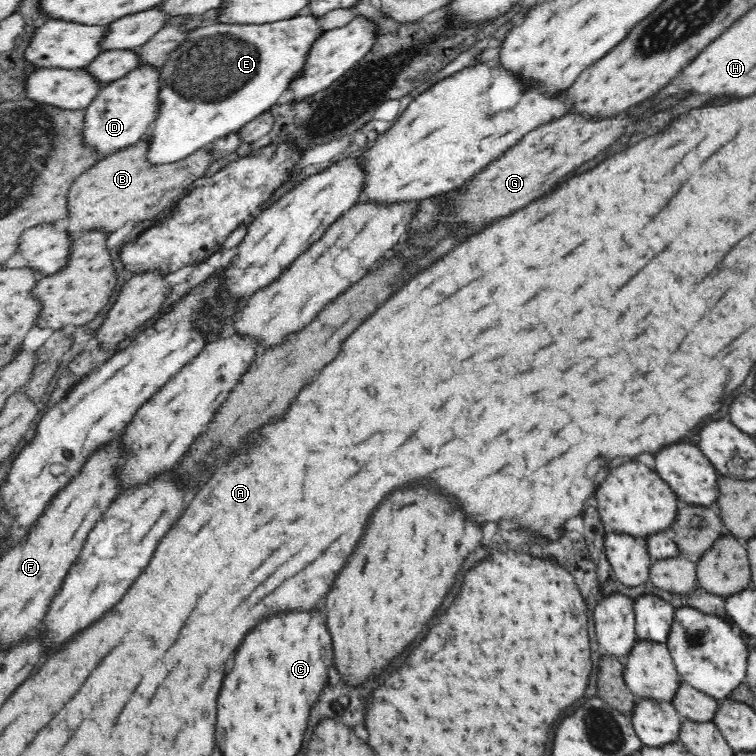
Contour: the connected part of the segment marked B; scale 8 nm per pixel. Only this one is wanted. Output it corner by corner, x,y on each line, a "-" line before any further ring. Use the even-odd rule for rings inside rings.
140,139
136,144
100,159
92,168
83,172
66,194
70,237
75,232
104,231
111,233
126,222
150,220
168,208
182,192
204,179
213,156
208,148
200,149
182,160
161,165
148,163
148,141

